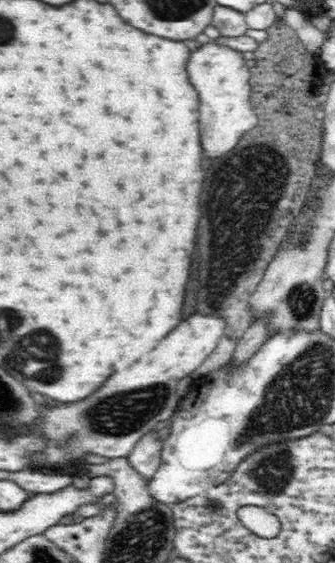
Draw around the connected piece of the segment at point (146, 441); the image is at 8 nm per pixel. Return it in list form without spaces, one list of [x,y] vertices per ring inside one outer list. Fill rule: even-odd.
[[[149,431],[135,444],[128,455],[128,462],[145,481],[150,481],[160,463],[162,441],[157,438],[157,431]]]

